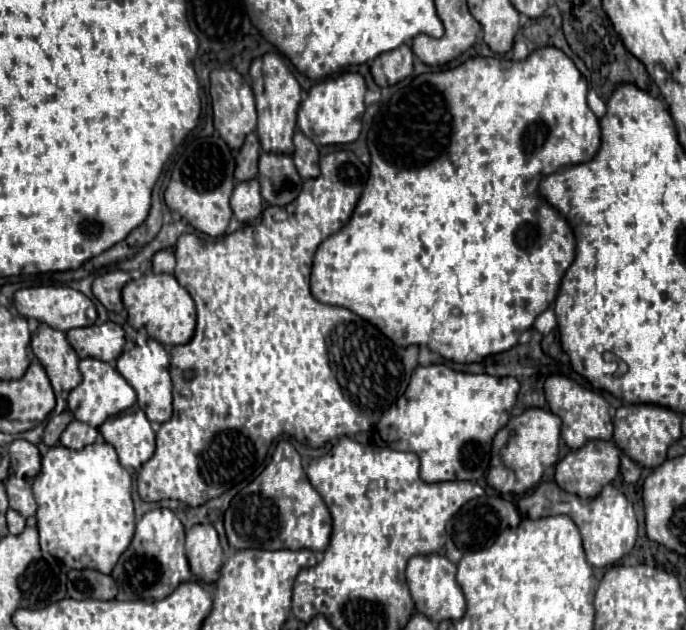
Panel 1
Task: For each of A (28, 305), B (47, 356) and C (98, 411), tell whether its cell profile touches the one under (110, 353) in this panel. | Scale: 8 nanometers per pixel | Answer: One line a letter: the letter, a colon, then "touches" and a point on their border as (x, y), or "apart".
A: touches (81, 326)
B: touches (71, 346)
C: touches (98, 359)

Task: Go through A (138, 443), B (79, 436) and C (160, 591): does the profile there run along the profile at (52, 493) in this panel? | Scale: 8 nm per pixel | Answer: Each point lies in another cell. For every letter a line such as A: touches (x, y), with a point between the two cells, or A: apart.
A: touches (117, 455)
B: touches (75, 449)
C: touches (120, 555)

